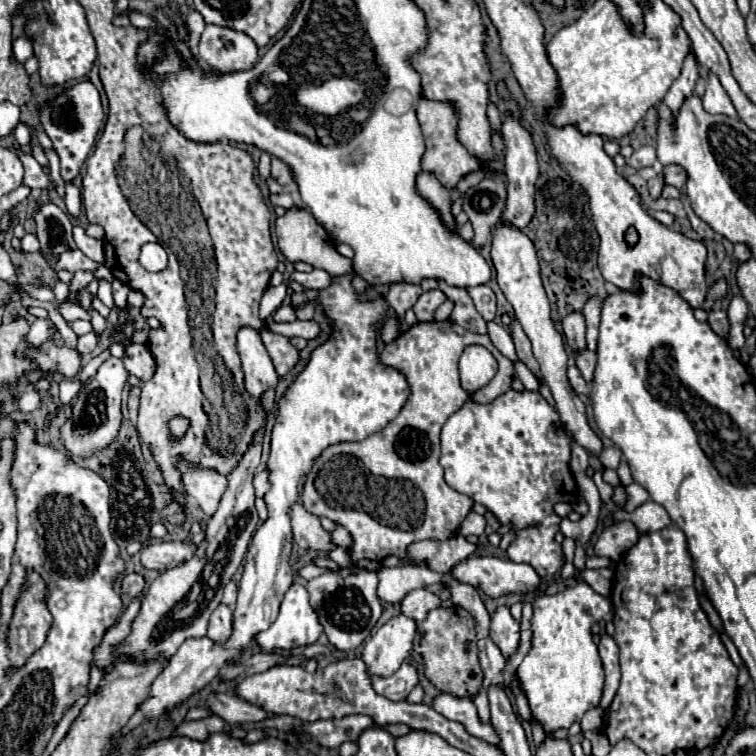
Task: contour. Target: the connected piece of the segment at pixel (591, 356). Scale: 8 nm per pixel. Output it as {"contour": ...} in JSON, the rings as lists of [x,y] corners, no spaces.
{"contour":[[[585,350],[585,352],[575,356],[575,362],[577,362],[577,368],[581,370],[585,382],[591,384],[593,382],[593,374],[595,374],[595,366],[597,366],[597,354],[591,352],[591,350]]]}

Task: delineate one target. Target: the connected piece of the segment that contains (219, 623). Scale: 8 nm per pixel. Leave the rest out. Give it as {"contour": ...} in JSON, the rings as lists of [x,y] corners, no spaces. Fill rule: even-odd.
{"contour":[[[219,604],[217,610],[211,614],[207,638],[211,638],[217,644],[225,644],[231,632],[233,632],[233,612],[225,604]]]}

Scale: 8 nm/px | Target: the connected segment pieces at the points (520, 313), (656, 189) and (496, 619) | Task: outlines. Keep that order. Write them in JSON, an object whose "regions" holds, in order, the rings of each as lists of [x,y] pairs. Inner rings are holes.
{"regions":[[[[503,220],[493,226],[491,236],[493,236],[493,240],[491,240],[491,260],[493,260],[495,272],[497,272],[497,284],[503,290],[505,298],[511,302],[517,320],[521,322],[527,338],[533,344],[533,356],[537,358],[537,362],[541,366],[541,374],[545,378],[545,384],[551,388],[551,394],[555,398],[555,406],[557,406],[557,412],[561,416],[561,422],[589,454],[599,454],[603,444],[597,438],[597,434],[591,430],[591,426],[587,422],[585,406],[577,398],[577,394],[573,392],[573,388],[569,384],[569,378],[565,376],[567,352],[565,352],[563,338],[555,330],[551,316],[549,316],[549,300],[547,300],[547,294],[545,294],[543,284],[541,284],[535,246],[519,228],[513,228],[511,224],[505,224]]],[[[657,174],[655,178],[651,178],[651,180],[647,182],[647,188],[649,188],[649,196],[651,196],[653,200],[657,200],[657,198],[661,196],[661,190],[663,190],[663,186],[665,186],[665,182],[663,182],[661,174]]],[[[497,608],[495,614],[491,616],[491,636],[493,642],[501,648],[503,656],[509,658],[517,646],[519,646],[519,624],[511,616],[509,608]]]]}

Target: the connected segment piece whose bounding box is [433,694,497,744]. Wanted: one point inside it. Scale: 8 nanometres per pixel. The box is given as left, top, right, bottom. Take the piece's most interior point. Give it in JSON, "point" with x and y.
{"point":[463,711]}

